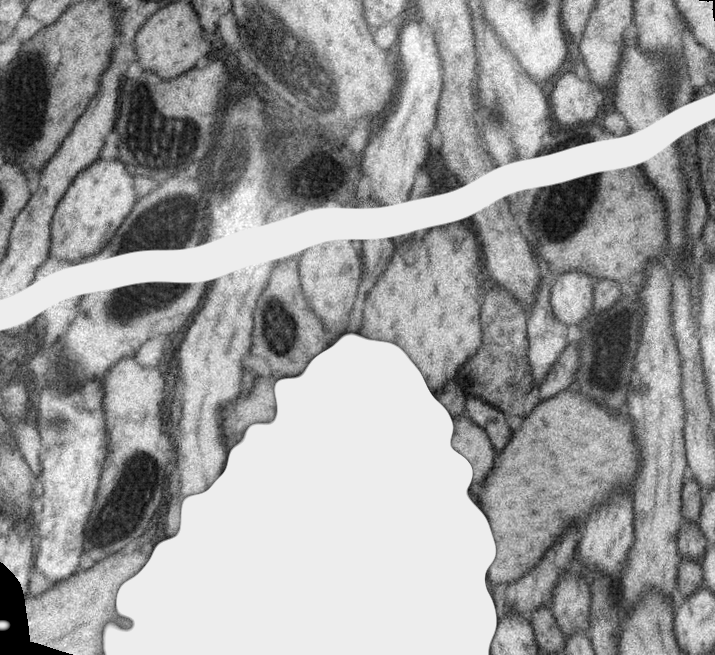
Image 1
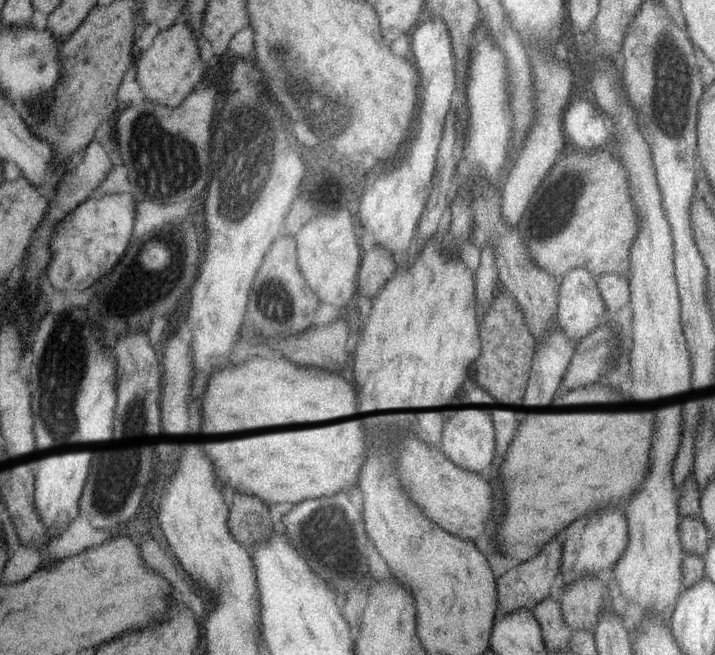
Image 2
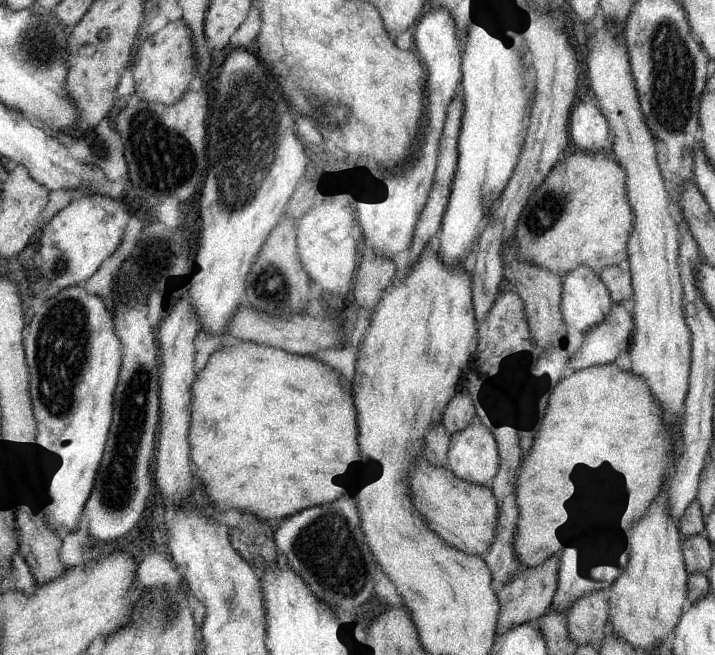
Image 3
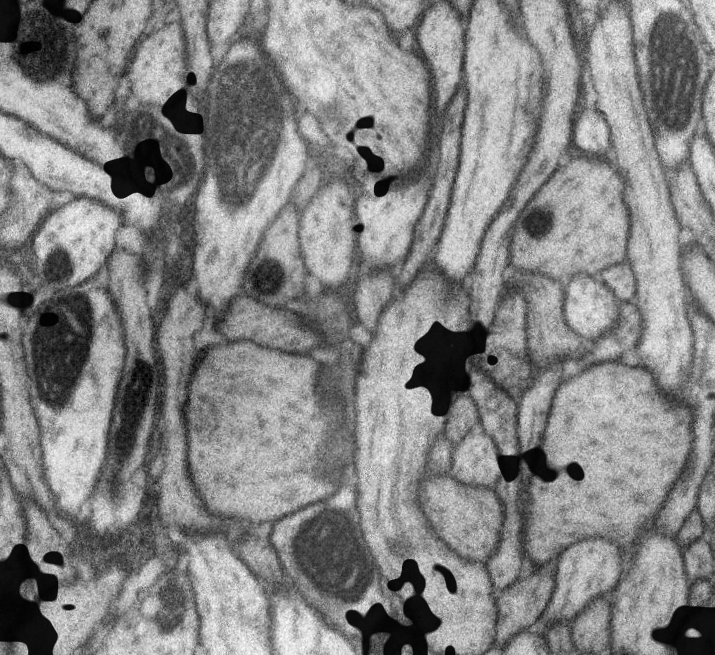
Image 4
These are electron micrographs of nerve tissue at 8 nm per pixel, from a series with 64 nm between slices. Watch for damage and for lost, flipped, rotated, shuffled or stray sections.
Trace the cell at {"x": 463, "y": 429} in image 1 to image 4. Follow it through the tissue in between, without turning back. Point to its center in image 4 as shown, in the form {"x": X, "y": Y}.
{"x": 477, "y": 462}

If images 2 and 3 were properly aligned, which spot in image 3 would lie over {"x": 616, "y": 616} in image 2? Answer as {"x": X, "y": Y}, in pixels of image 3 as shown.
{"x": 617, "y": 624}

